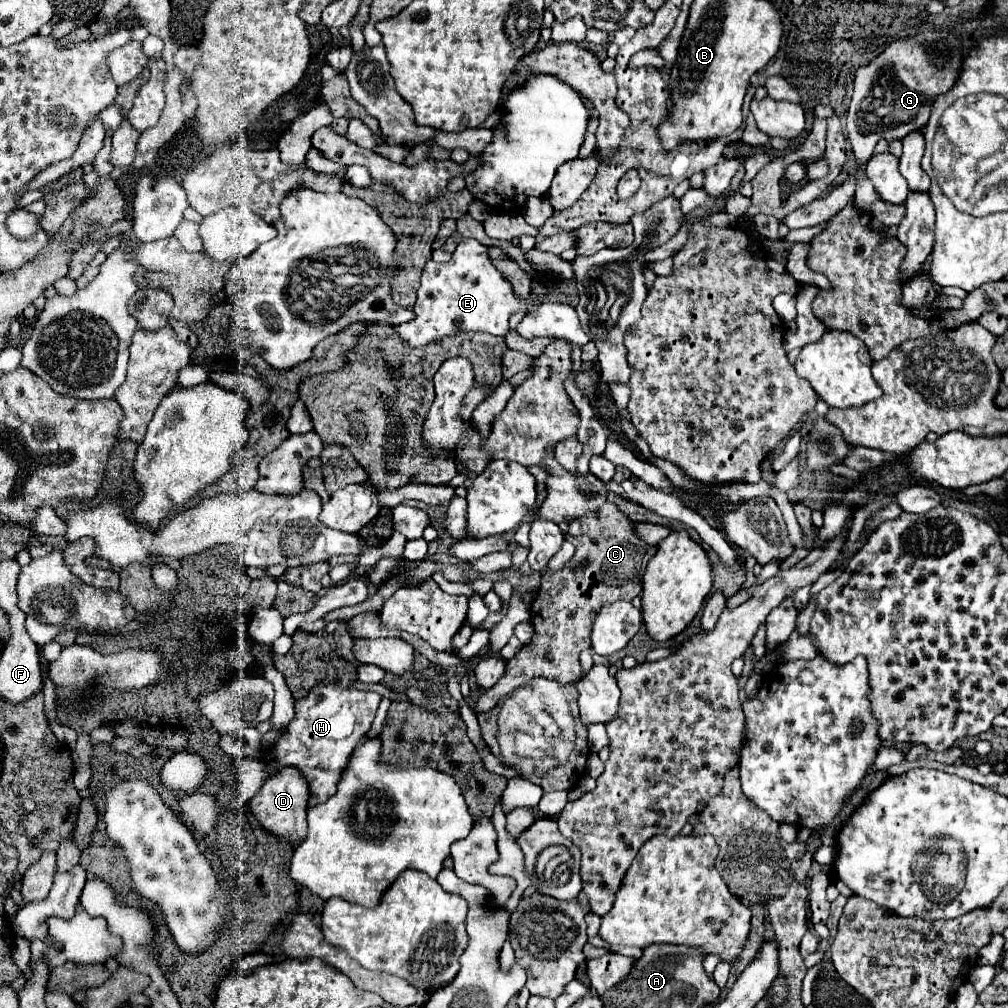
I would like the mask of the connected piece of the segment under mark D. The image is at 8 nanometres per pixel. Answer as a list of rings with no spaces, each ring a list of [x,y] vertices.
[[[283,766],[277,774],[271,774],[269,778],[265,778],[263,786],[251,798],[249,806],[265,830],[289,840],[291,846],[297,846],[307,832],[305,810],[307,810],[309,798],[311,798],[309,784],[305,782],[305,776],[301,774],[301,770],[297,770],[295,766]]]

